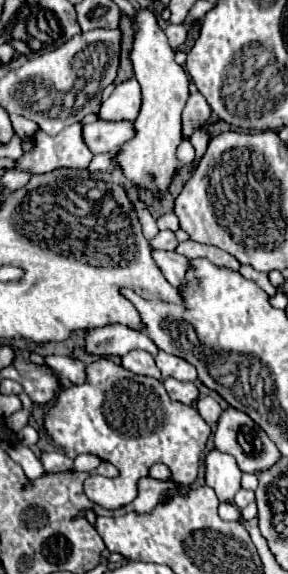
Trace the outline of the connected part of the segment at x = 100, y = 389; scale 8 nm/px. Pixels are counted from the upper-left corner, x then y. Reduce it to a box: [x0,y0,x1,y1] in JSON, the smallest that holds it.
[44,358,210,510]

